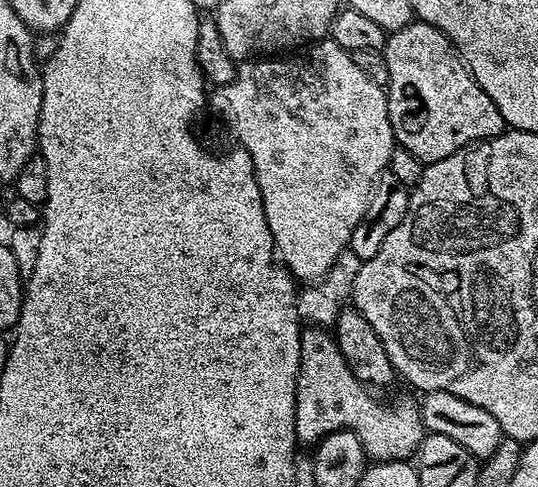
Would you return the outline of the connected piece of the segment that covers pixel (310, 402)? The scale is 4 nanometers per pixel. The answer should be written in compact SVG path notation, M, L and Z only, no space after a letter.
M308 327L300 335L300 370L296 380L296 440L301 446L315 446L327 433L336 433L339 429L350 429L358 435L364 448L365 458L377 461L408 461L415 454L426 432L424 421L420 418L420 406L417 398L396 397L392 402L379 401L371 397L369 386L363 385L350 371L344 361L342 351L336 345L331 332L320 327Z

